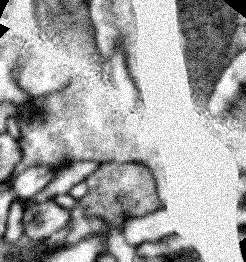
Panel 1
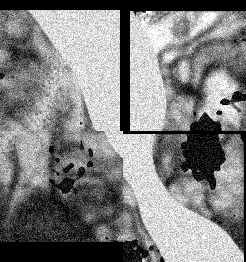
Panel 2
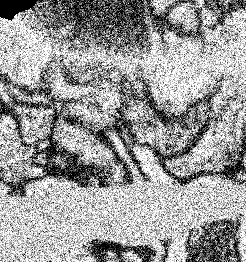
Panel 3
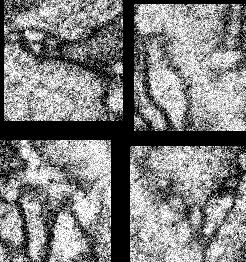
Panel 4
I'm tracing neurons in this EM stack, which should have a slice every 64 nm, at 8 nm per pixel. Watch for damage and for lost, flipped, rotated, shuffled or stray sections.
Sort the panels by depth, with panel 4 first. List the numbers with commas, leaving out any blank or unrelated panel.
4, 1, 3, 2

